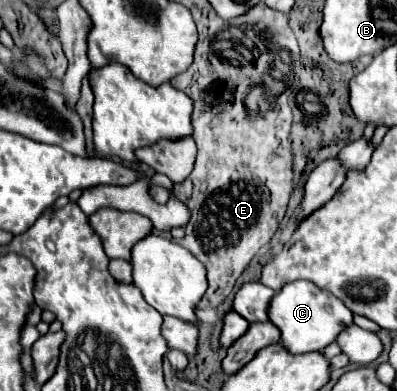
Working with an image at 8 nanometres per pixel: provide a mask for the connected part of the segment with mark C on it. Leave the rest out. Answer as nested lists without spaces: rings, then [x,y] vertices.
[[[296,280],[274,294],[272,306],[268,306],[270,322],[280,328],[280,344],[292,354],[306,354],[326,348],[336,340],[336,336],[352,324],[352,312],[326,290],[320,290],[308,280]]]

